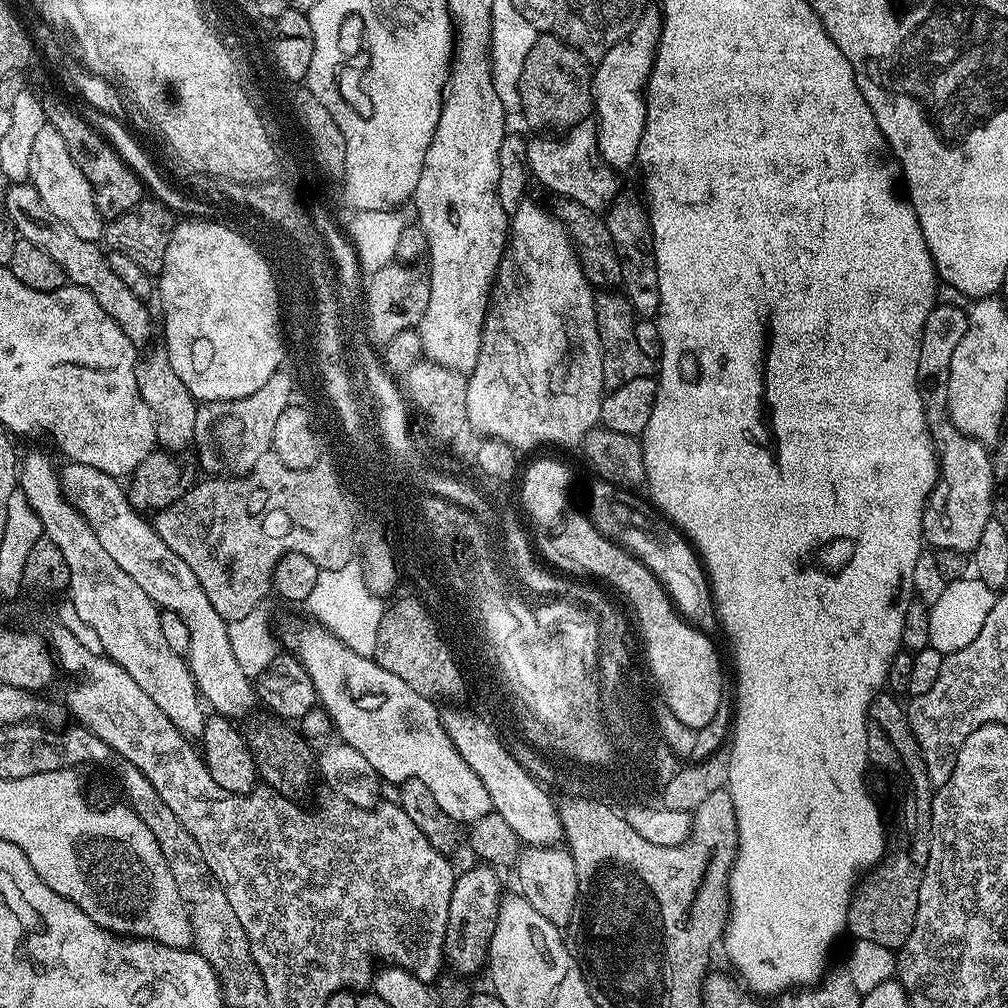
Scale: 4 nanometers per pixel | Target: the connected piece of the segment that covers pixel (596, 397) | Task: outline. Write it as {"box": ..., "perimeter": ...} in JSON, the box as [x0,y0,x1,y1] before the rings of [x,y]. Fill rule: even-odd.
{"box":[466,198,606,450],"perimeter":[[[532,198],[525,199],[517,212],[511,213],[510,227],[508,229],[508,242],[504,246],[504,257],[496,271],[496,279],[492,282],[492,291],[488,297],[488,313],[484,315],[482,338],[478,350],[478,360],[467,373],[468,389],[466,390],[466,418],[467,427],[473,428],[480,438],[491,438],[506,442],[510,447],[523,450],[523,448],[536,448],[539,444],[576,444],[583,441],[585,434],[591,428],[600,424],[600,411],[606,395],[604,379],[602,378],[602,358],[604,351],[600,345],[598,322],[596,321],[596,297],[592,284],[580,265],[580,258],[576,254],[576,245],[568,237],[568,232],[555,214],[544,208],[539,208]]]}

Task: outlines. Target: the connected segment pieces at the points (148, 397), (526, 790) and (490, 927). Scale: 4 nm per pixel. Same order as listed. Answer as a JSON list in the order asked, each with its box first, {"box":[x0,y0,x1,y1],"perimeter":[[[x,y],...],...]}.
[{"box":[136,350,198,454],"perimeter":[[[164,350],[152,352],[149,356],[141,355],[136,361],[136,381],[138,394],[142,394],[142,402],[150,410],[156,427],[156,442],[163,451],[171,454],[184,452],[193,447],[196,435],[194,434],[194,418],[198,402],[186,390],[182,378],[174,374],[174,366],[170,366],[168,353]]]},{"box":[442,708,564,846],"perimeter":[[[452,708],[442,716],[444,730],[450,742],[458,750],[458,754],[478,774],[482,786],[486,786],[486,794],[490,794],[492,811],[497,812],[509,824],[510,830],[518,834],[518,838],[528,846],[556,846],[564,840],[564,831],[560,821],[557,805],[548,797],[549,789],[520,765],[508,749],[500,742],[499,735],[485,734],[486,726],[479,715],[459,712]]]},{"box":[444,862,500,978],"perimeter":[[[476,862],[473,868],[461,871],[454,882],[454,890],[450,894],[450,910],[446,918],[446,938],[444,939],[444,959],[447,967],[455,975],[461,978],[469,978],[476,971],[483,969],[488,962],[488,951],[490,950],[490,938],[494,938],[494,926],[498,922],[500,913],[500,880],[497,869],[483,863]]]}]

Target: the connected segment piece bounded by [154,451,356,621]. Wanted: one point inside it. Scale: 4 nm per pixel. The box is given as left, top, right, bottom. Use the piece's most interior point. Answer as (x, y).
(232, 532)

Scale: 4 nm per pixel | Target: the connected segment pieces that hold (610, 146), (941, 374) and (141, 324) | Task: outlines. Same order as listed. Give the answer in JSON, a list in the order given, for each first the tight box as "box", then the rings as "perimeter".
[{"box":[591,6,662,170],"perimeter":[[[650,6],[642,18],[630,30],[621,44],[615,44],[595,65],[591,73],[592,107],[596,121],[596,143],[600,146],[603,163],[613,170],[632,166],[636,151],[642,142],[646,106],[644,94],[648,86],[648,75],[656,60],[656,47],[660,41],[662,16]]]},{"box":[918,304,996,554],"perimeter":[[[937,304],[926,318],[926,326],[920,331],[918,350],[918,394],[926,414],[932,444],[938,453],[938,479],[924,505],[924,540],[933,549],[954,550],[971,554],[982,538],[986,522],[994,518],[994,489],[996,479],[992,473],[994,463],[989,449],[974,438],[962,434],[954,426],[948,413],[948,383],[950,362],[954,350],[966,334],[968,314],[964,308]]]},{"box":[7,182,152,348],"perimeter":[[[16,182],[9,185],[7,192],[7,214],[12,220],[17,235],[34,246],[45,250],[50,258],[62,267],[65,279],[79,288],[93,294],[99,306],[114,322],[122,328],[133,345],[142,348],[152,334],[152,320],[145,301],[140,300],[123,285],[122,278],[111,270],[105,249],[97,242],[79,238],[66,222],[51,213],[50,208],[42,201],[42,196],[30,182]]]}]

